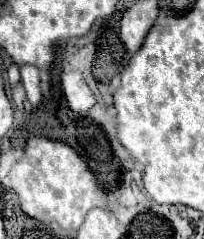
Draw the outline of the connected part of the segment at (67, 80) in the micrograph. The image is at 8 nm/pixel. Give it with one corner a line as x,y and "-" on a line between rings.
64,71
60,77
62,77
62,87
64,87
64,93
72,111
84,113
96,103
92,91
88,89
86,81
82,79
78,71

